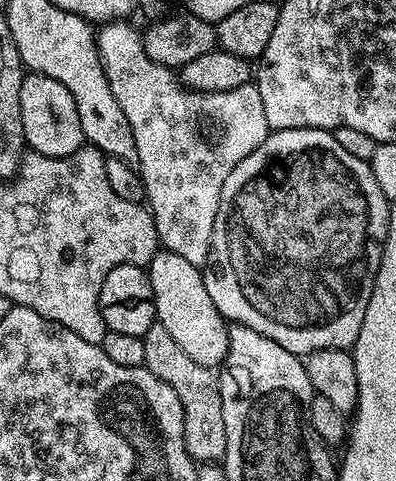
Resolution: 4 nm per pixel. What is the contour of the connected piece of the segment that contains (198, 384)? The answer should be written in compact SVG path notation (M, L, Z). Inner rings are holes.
M155 322L142 335L144 342L144 367L160 382L168 382L172 390L176 390L176 398L180 398L180 406L184 410L184 442L186 449L195 462L218 462L226 454L226 435L224 434L224 410L220 406L220 386L218 372L208 366L200 366L200 362L192 362L176 342L172 342L172 334L164 330L164 326Z

